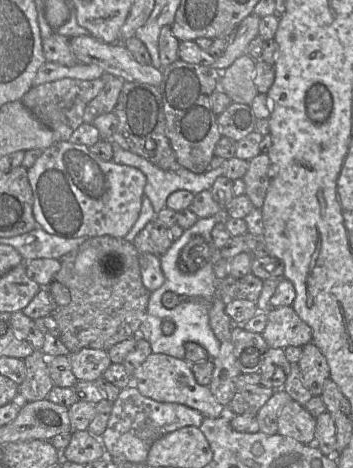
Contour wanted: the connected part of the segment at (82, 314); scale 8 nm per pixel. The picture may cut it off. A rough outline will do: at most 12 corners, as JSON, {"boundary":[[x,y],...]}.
{"boundary":[[90,237],[47,288],[69,353],[139,336],[133,243]]}

